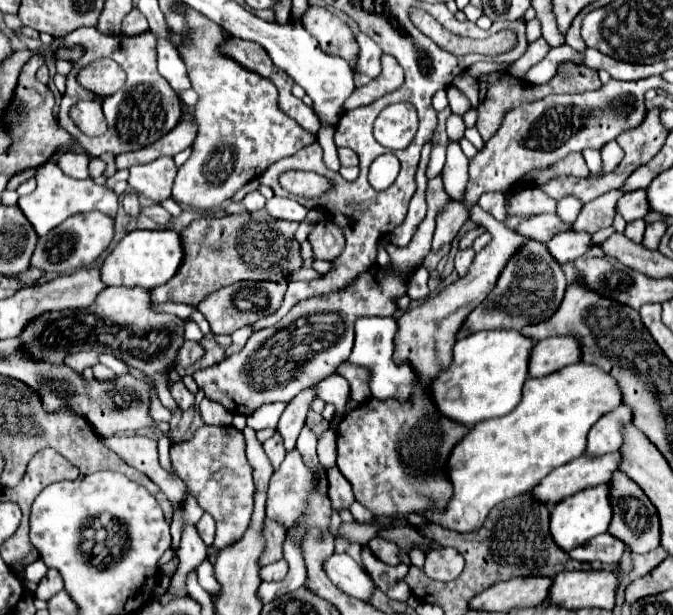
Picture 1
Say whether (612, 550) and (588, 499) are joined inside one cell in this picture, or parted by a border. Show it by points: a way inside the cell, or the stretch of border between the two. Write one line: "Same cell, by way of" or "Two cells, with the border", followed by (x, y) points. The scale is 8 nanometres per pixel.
Two cells, with the border (569, 552), (580, 545), (584, 545), (590, 539), (596, 538), (596, 535), (608, 532)

